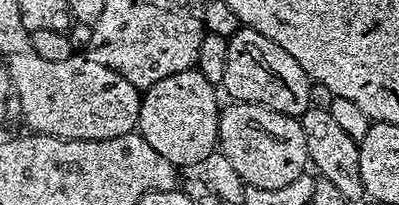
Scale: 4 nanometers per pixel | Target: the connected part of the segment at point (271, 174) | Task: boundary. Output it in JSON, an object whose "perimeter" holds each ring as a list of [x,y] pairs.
{"perimeter":[[[244,101],[227,103],[220,108],[217,149],[233,163],[233,171],[241,175],[247,187],[285,187],[309,169],[302,120]]]}

